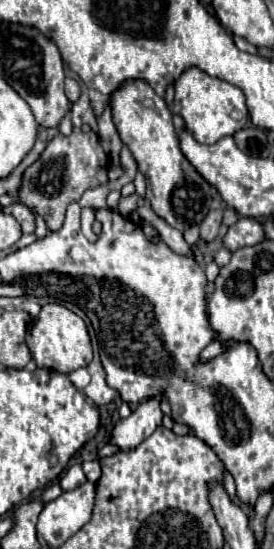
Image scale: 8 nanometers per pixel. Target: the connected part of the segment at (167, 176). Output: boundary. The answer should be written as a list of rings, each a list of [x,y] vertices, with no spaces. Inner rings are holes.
[[[129,81],[109,97],[109,103],[119,137],[131,149],[139,171],[145,175],[145,197],[149,199],[153,211],[181,233],[191,225],[201,225],[205,215],[211,211],[211,185],[181,153],[165,101],[155,95],[145,81]]]

